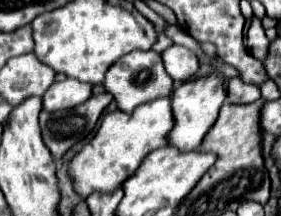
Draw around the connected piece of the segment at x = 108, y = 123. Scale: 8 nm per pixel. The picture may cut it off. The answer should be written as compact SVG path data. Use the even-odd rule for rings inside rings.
M170 98L142 104L132 114L126 114L122 110L108 112L102 118L102 124L94 138L78 154L74 154L68 164L68 176L76 194L86 200L92 192L108 192L120 188L122 182L134 174L146 154L166 146L166 134L172 130L172 124L174 118L170 110Z

